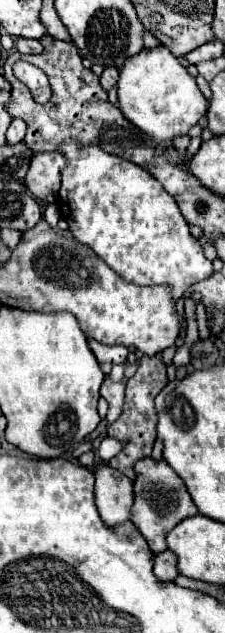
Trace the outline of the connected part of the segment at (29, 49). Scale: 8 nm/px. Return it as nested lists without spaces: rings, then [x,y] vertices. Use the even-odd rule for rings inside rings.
[[[25,37],[17,39],[17,51],[19,53],[39,53],[41,47],[43,45],[39,41],[35,41],[35,39],[25,39]]]

